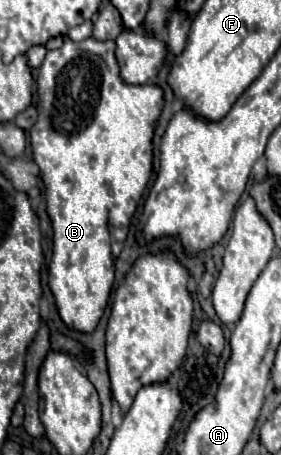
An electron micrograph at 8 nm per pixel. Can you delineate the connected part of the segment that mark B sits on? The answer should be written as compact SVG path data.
M62 36L62 40L64 42L60 48L48 50L48 54L40 66L38 78L36 78L36 84L38 84L38 104L36 104L38 120L30 128L30 144L32 144L32 152L34 152L34 162L42 170L42 180L46 184L46 202L48 202L46 210L52 218L52 228L54 228L54 254L52 254L52 262L50 262L48 282L50 282L52 294L56 298L56 306L60 310L60 318L64 320L64 324L78 330L78 332L92 332L96 328L106 304L108 304L108 296L110 296L110 290L114 284L114 260L124 246L124 240L126 240L128 228L130 228L130 220L136 212L136 206L138 206L142 192L144 192L144 188L150 180L150 174L152 174L152 162L154 162L152 136L154 136L154 128L158 124L158 118L160 118L160 112L164 106L164 92L160 86L154 86L154 84L132 86L120 78L120 66L118 66L116 56L114 56L114 50L116 50L114 40L96 42L96 38L86 38L82 42L72 42L68 36Z

